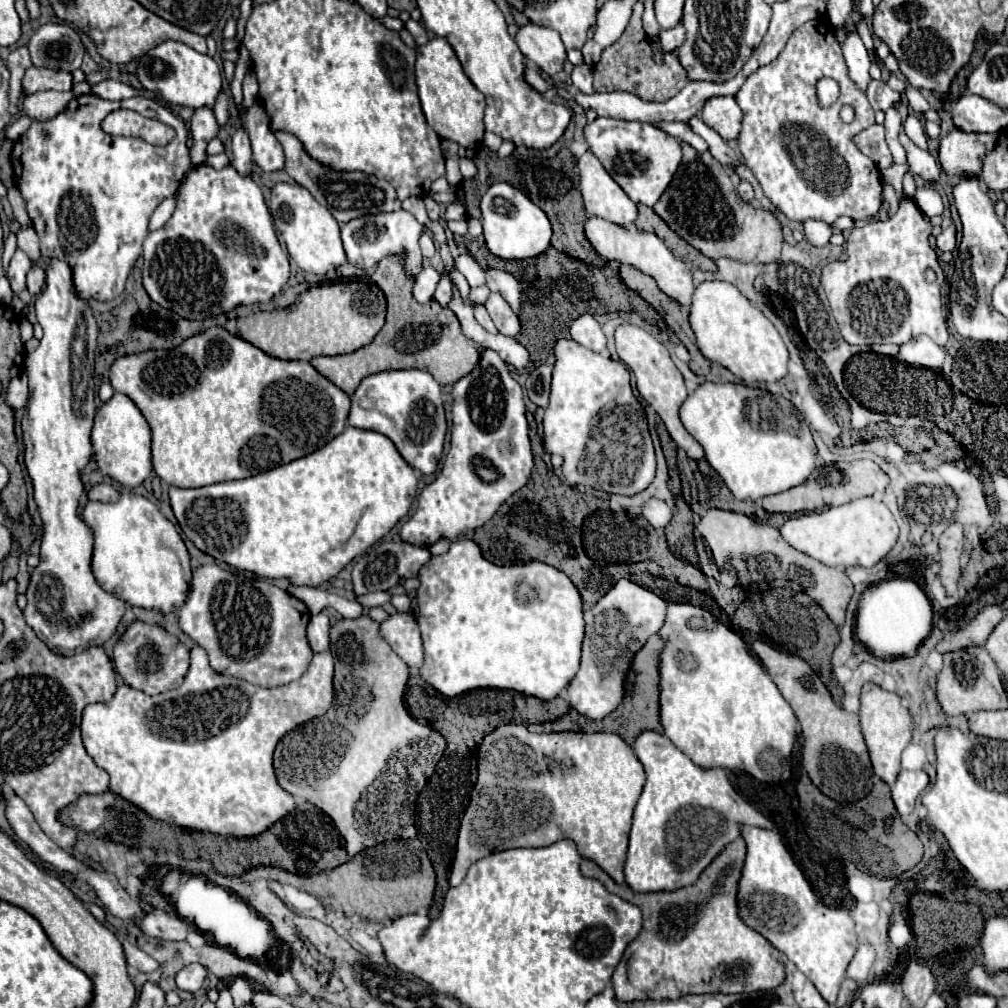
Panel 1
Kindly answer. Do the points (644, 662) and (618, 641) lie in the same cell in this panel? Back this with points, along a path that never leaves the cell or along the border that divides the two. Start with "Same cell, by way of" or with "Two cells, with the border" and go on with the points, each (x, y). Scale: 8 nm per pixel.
Two cells, with the border (617, 710), (626, 695), (626, 682), (628, 681), (635, 655), (641, 651), (653, 635), (659, 634)

